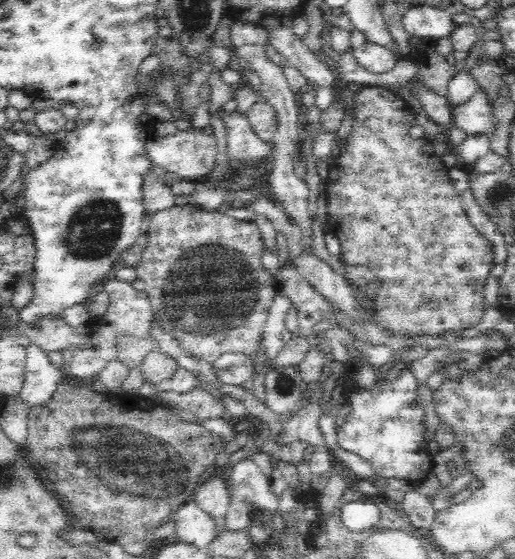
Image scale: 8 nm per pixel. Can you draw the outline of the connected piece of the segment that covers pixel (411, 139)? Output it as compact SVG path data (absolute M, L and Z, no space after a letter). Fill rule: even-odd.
M365 86L358 92L356 102L352 104L352 107L354 107L352 111L355 114L355 122L350 136L348 136L341 149L341 153L334 159L334 165L329 168L324 192L328 206L327 228L339 240L341 246L339 256L344 265L344 271L346 271L348 284L352 286L352 290L360 290L373 300L373 308L370 308L369 312L378 319L380 327L390 329L394 335L406 335L406 337L432 335L432 337L440 337L446 331L454 331L454 333L460 334L461 330L469 326L476 327L478 322L482 320L485 309L483 303L484 285L494 268L494 251L491 242L487 241L484 235L480 234L474 228L474 225L468 221L468 216L460 203L460 196L450 182L448 169L442 165L441 157L437 155L431 141L424 139L416 131L414 114L407 102L395 96L393 91L388 90L388 88ZM430 246L438 246L438 250L432 252L432 250L428 250Z

